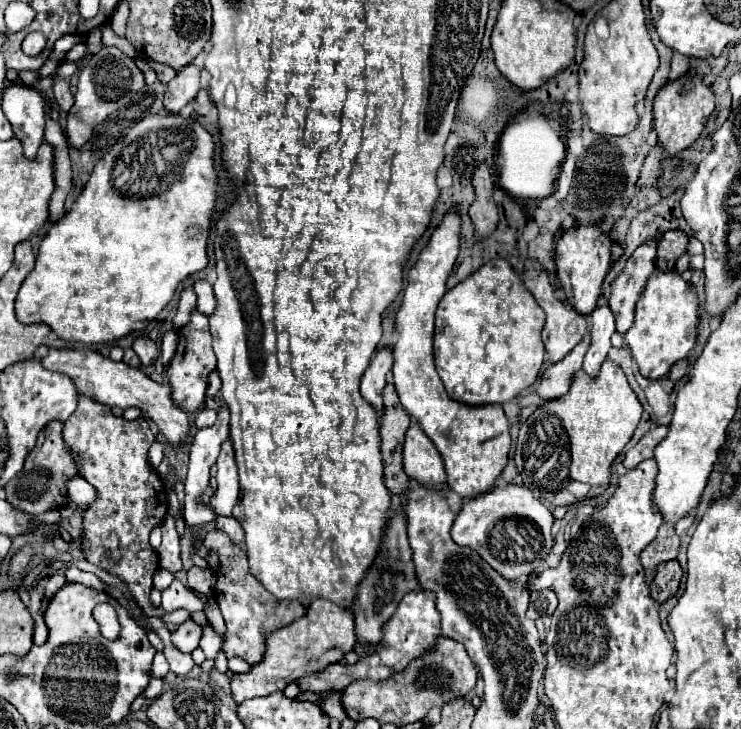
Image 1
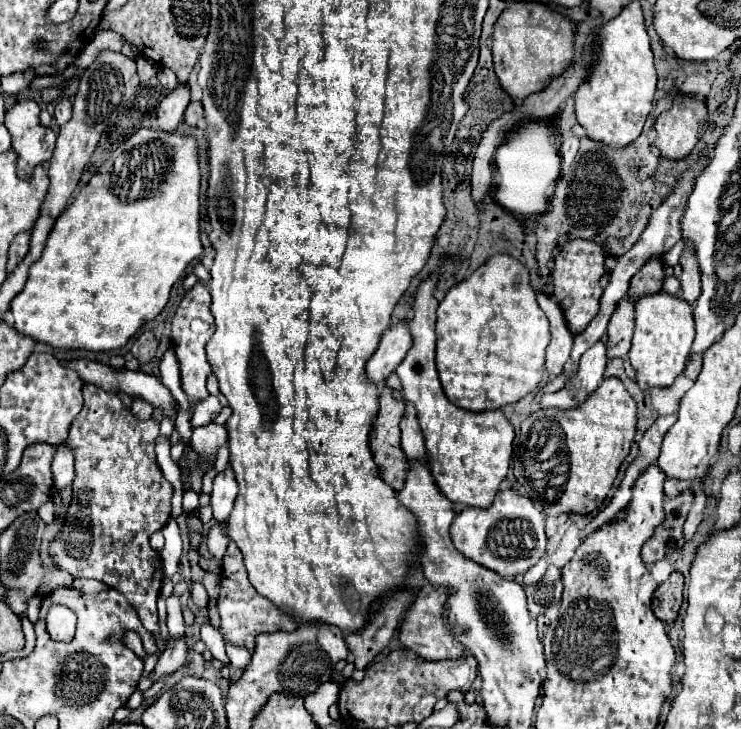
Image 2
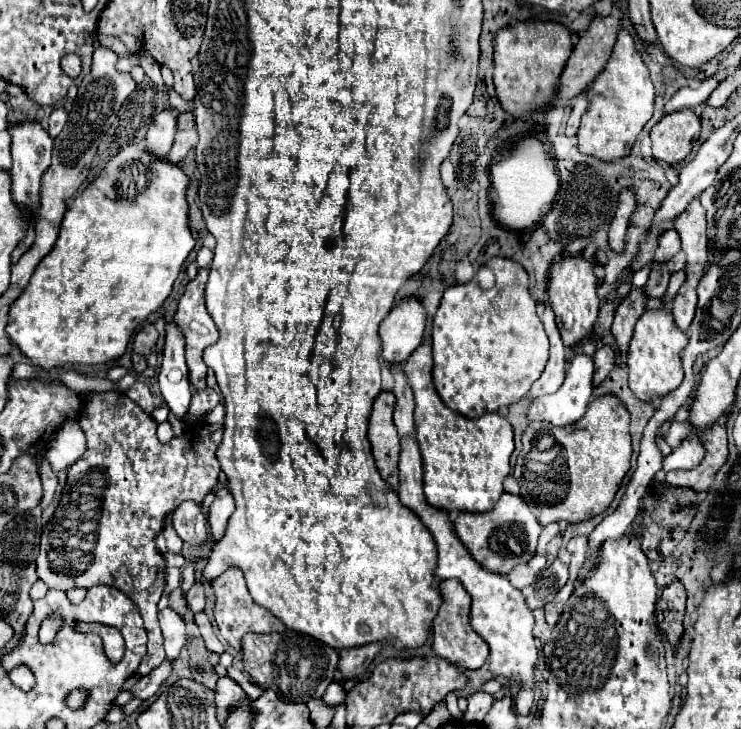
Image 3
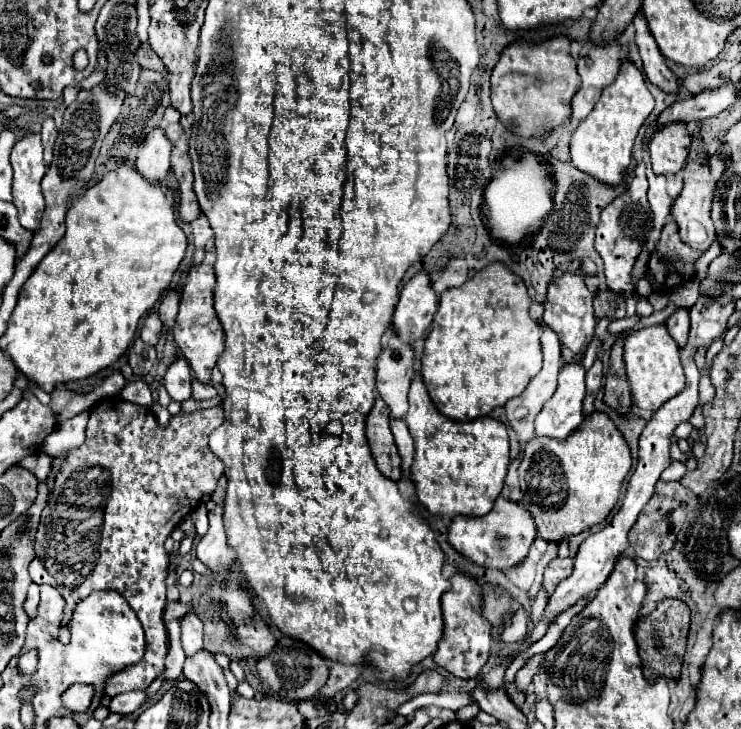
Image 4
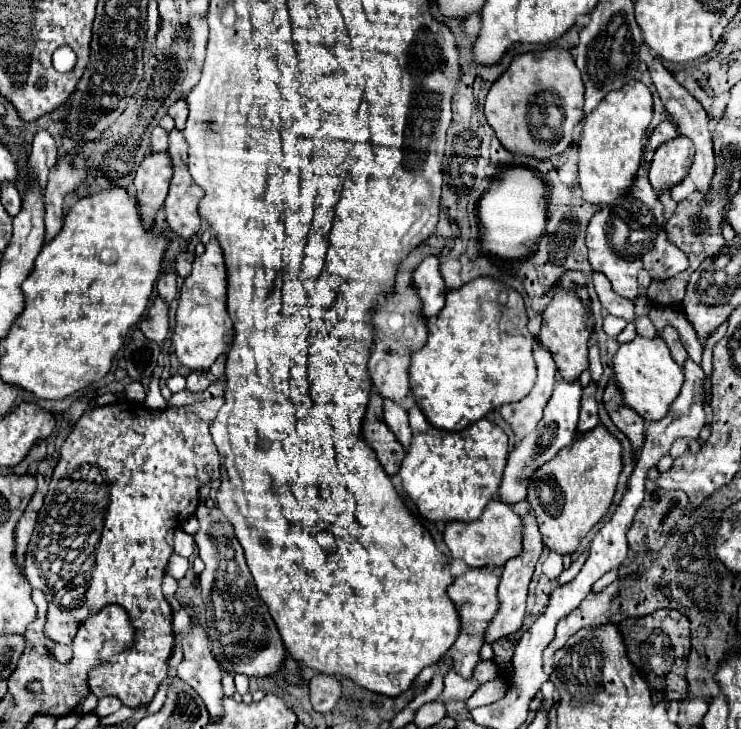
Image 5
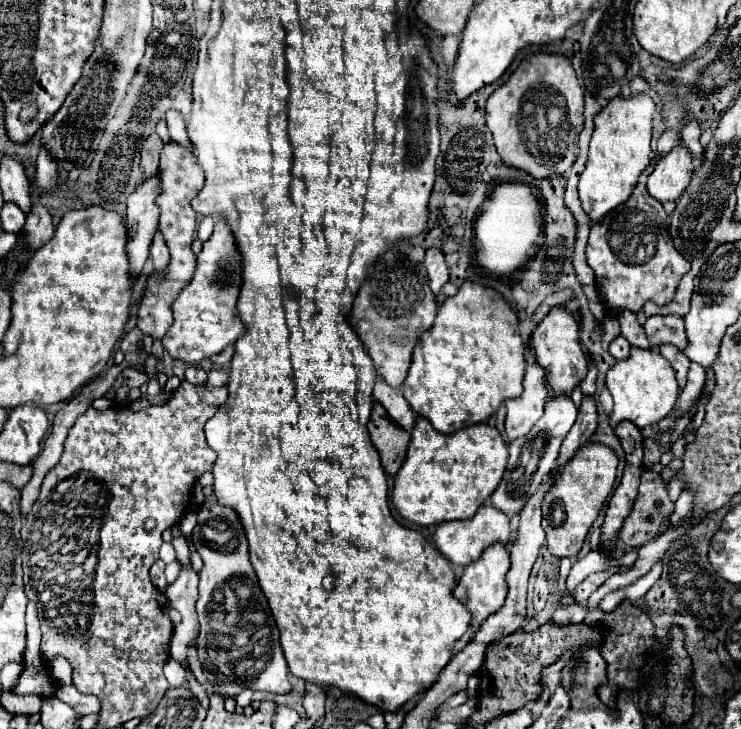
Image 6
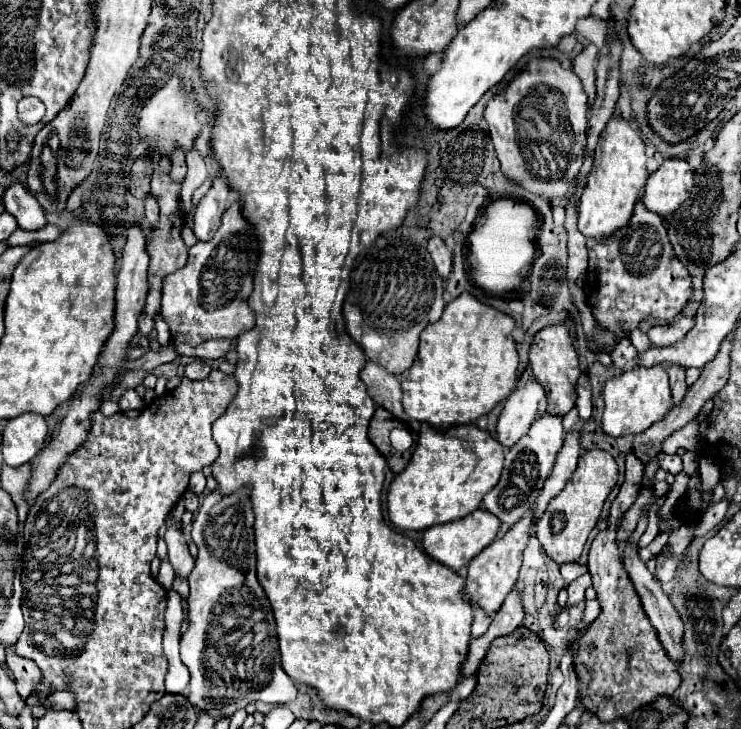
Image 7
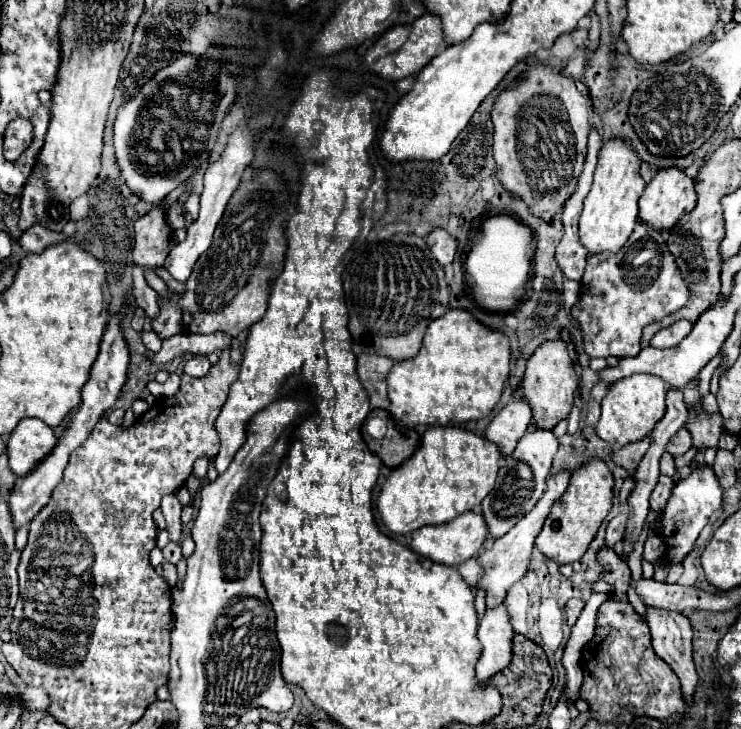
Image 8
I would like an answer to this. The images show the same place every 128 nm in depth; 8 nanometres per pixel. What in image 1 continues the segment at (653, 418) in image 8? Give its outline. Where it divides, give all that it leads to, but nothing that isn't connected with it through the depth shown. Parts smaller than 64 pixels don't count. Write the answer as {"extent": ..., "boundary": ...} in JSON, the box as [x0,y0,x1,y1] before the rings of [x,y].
{"extent":[624,272,698,380],"boundary":[[[652,272],[644,294],[636,304],[636,322],[626,332],[624,340],[638,364],[638,370],[648,380],[660,380],[670,374],[674,362],[688,356],[696,344],[698,324],[698,294],[694,286],[684,282],[678,272]]]}

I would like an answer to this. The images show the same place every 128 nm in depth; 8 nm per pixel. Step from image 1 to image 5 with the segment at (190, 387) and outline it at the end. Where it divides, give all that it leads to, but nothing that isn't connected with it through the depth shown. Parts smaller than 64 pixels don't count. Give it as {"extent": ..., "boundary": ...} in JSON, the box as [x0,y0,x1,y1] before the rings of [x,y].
{"extent":[172,236,234,372],"boundary":[[[212,236],[212,240],[206,244],[206,252],[202,256],[196,256],[192,274],[184,280],[178,296],[178,308],[176,308],[176,326],[172,332],[172,346],[174,352],[180,360],[180,364],[188,366],[190,370],[200,370],[208,372],[212,362],[228,350],[228,344],[234,340],[234,324],[226,312],[226,288],[228,288],[228,274],[226,274],[226,264],[224,264],[224,254],[218,244],[218,240]]]}

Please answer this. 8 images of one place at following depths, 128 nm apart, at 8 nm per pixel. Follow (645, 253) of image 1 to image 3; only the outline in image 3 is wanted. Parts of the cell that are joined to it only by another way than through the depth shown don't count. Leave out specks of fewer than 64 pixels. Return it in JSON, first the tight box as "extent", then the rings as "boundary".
{"extent":[592,346,614,386],"boundary":[[[602,346],[600,350],[596,350],[596,354],[594,354],[592,386],[598,386],[608,376],[608,372],[614,368],[612,360],[614,360],[614,356],[612,356],[612,348],[610,346]]]}

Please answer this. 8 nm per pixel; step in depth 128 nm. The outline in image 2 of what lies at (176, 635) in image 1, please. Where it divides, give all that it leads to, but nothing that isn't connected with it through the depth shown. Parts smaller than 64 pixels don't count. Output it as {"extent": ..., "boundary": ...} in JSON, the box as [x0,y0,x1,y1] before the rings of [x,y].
{"extent":[152,638,186,682],"boundary":[[[176,638],[166,644],[166,650],[160,654],[154,670],[152,670],[152,682],[158,682],[170,674],[174,674],[182,664],[186,662],[186,640]]]}

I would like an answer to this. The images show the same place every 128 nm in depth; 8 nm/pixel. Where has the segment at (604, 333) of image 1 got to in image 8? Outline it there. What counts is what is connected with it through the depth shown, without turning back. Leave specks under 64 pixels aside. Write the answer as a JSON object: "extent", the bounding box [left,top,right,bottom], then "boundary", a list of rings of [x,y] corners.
{"extent":[482,430,558,538],"boundary":[[[534,430],[526,432],[520,438],[516,450],[502,460],[498,480],[494,486],[496,490],[490,492],[482,502],[482,516],[488,524],[492,538],[504,536],[522,516],[526,516],[536,506],[536,502],[546,490],[546,478],[550,474],[552,456],[556,454],[556,450],[558,450],[558,440],[550,430]]]}

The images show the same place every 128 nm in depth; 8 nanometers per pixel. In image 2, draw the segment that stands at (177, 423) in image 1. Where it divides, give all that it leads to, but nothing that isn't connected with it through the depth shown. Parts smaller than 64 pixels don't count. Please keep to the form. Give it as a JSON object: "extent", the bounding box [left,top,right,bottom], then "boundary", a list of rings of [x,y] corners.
{"extent":[64,360,176,412],"boundary":[[[76,360],[76,362],[68,362],[68,364],[64,362],[64,366],[74,368],[84,382],[92,382],[104,390],[110,390],[110,392],[124,390],[130,398],[142,396],[154,408],[160,408],[164,412],[176,410],[168,388],[164,388],[160,384],[160,380],[152,374],[144,374],[140,370],[132,372],[126,368],[124,370],[112,370],[112,368],[102,366],[98,362],[86,362],[86,360]]]}

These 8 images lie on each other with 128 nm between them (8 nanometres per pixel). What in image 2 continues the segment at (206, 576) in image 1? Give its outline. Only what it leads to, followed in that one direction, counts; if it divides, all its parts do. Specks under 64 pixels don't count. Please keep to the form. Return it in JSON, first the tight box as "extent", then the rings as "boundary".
{"extent":[192,582,208,610],"boundary":[[[196,582],[196,584],[194,584],[194,590],[192,590],[192,600],[194,600],[194,604],[198,604],[198,606],[196,606],[198,610],[204,610],[204,608],[206,608],[204,604],[208,602],[208,598],[206,598],[206,590],[204,590],[204,586],[202,586],[200,582]]]}

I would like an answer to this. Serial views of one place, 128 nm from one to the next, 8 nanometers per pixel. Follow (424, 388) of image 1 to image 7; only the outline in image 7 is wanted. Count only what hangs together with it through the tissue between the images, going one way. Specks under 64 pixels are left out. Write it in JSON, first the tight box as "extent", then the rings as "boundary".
{"extent":[388,422,504,530],"boundary":[[[424,422],[408,466],[388,486],[388,518],[402,530],[426,530],[436,524],[460,520],[480,508],[484,494],[498,484],[502,466],[504,446],[486,430],[466,424],[450,428],[448,434]]]}

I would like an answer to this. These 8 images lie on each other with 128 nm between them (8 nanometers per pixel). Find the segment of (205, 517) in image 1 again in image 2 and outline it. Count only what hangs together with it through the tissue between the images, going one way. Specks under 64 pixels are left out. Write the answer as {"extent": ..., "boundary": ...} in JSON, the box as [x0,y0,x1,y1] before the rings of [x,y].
{"extent":[190,424,226,464],"boundary":[[[208,424],[208,426],[200,426],[194,428],[190,444],[192,448],[200,454],[200,462],[208,464],[208,456],[214,454],[218,450],[220,444],[226,444],[226,428],[218,426],[218,424]]]}

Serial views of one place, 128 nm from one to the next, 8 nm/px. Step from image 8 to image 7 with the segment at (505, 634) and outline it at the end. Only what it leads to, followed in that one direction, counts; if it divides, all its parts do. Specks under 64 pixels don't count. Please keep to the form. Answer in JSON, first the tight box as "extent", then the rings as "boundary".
{"extent":[456,674,478,700],"boundary":[[[472,674],[472,676],[466,676],[460,684],[458,684],[458,688],[456,688],[456,696],[460,698],[460,700],[464,700],[464,698],[468,698],[470,696],[470,692],[474,690],[474,686],[476,686],[476,682],[478,682],[478,678],[476,678],[476,674]]]}

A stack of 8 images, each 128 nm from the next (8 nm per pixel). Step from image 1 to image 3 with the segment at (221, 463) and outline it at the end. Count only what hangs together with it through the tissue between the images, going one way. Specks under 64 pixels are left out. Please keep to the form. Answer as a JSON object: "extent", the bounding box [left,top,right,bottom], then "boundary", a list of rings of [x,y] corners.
{"extent":[208,488,234,548],"boundary":[[[220,488],[216,492],[216,500],[210,506],[208,512],[208,524],[210,524],[210,536],[208,536],[208,546],[214,548],[216,542],[224,536],[226,530],[226,522],[230,518],[230,514],[234,512],[234,502],[232,502],[232,494],[226,488]]]}

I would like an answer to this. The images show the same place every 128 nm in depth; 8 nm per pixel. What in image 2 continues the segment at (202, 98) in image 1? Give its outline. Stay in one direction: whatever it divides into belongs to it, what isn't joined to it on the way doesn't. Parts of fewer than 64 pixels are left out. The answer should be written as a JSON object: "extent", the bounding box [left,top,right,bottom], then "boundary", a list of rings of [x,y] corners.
{"extent":[184,102,204,126],"boundary":[[[192,102],[192,104],[188,104],[188,108],[186,108],[184,122],[186,122],[188,126],[196,126],[196,124],[198,124],[198,120],[200,120],[202,116],[204,116],[202,104],[200,104],[200,102]]]}

